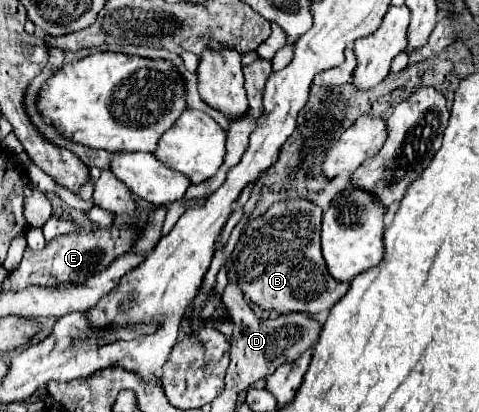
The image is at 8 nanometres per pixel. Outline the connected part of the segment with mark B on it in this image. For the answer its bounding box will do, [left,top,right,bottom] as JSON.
[227,198,349,314]

